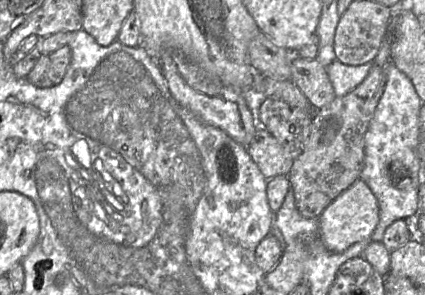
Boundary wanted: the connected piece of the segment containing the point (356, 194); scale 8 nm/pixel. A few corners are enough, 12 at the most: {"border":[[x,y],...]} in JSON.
{"border":[[361,179],[318,218],[318,238],[341,253],[369,238],[379,205]]}

